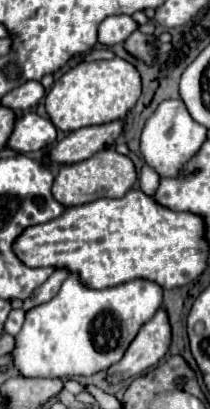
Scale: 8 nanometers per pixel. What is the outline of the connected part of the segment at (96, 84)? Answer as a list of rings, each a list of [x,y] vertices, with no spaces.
[[[122,58],[80,62],[54,82],[46,94],[46,112],[52,124],[62,132],[72,132],[84,126],[106,124],[124,118],[140,98],[140,74],[134,64]]]

